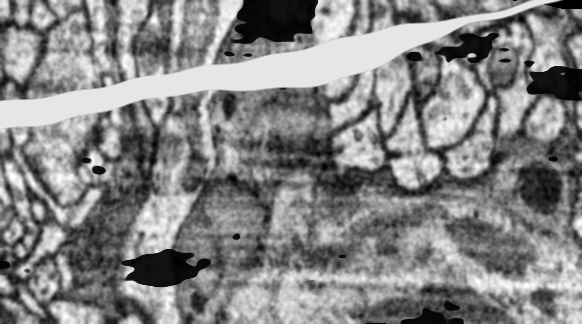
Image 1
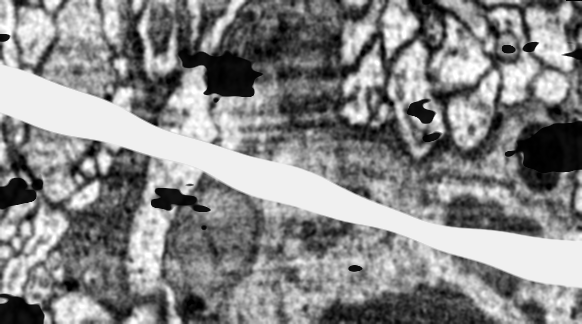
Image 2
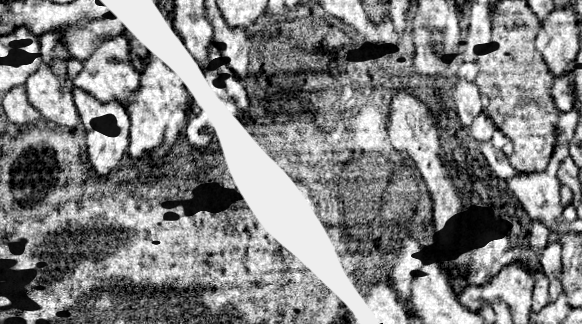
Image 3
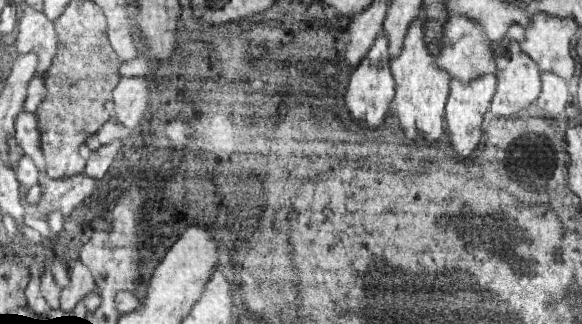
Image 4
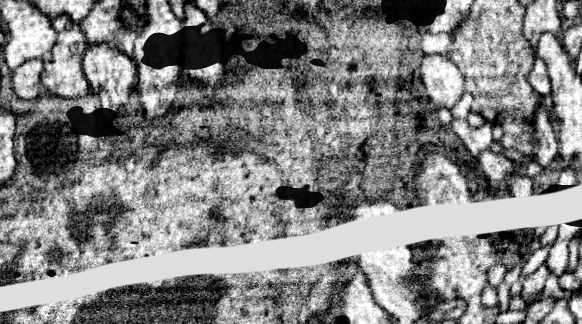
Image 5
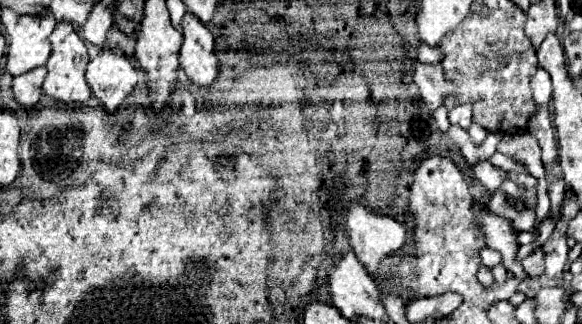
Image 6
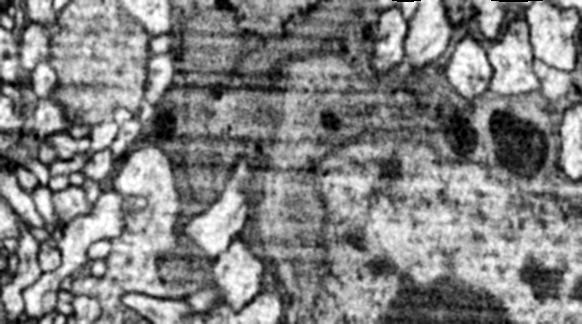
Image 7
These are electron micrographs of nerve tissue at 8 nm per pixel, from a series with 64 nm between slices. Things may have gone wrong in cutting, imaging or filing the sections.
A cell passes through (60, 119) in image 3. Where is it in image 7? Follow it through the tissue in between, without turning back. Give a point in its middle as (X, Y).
(512, 60)

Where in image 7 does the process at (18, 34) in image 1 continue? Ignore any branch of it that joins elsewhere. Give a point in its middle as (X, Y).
(39, 6)

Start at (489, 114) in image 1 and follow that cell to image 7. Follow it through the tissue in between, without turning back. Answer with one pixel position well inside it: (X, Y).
(469, 71)

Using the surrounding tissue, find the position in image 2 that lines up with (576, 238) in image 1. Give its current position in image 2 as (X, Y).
(577, 217)

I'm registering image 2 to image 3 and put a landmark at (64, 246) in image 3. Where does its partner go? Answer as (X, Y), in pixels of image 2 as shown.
(506, 225)

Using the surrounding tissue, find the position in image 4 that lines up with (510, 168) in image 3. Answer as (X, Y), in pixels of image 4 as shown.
(84, 176)

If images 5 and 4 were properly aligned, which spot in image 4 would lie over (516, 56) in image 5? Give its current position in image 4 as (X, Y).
(63, 67)

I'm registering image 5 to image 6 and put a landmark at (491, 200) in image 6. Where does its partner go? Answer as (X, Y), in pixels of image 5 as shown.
(488, 183)

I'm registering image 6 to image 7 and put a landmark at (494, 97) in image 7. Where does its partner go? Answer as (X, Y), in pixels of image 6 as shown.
(87, 97)

